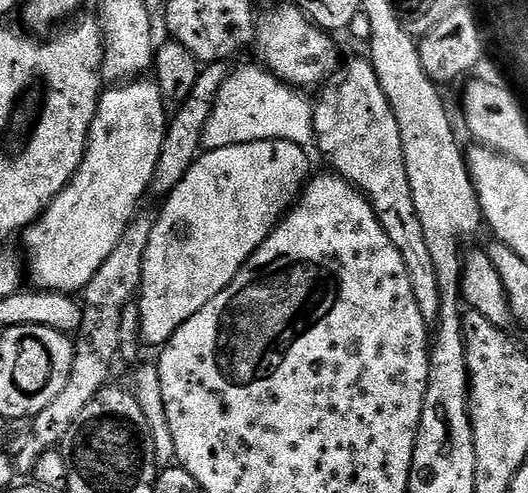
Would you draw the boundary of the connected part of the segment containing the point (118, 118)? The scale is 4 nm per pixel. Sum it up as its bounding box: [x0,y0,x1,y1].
[22,77,169,293]

